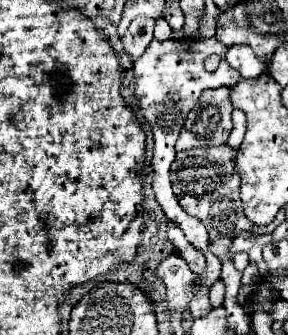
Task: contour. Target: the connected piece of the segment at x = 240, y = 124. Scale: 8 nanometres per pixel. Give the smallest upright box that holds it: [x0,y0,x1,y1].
[227,110,245,148]

